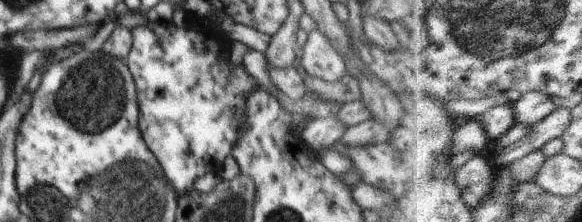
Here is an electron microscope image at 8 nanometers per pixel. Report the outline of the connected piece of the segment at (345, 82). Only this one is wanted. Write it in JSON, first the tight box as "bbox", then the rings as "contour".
{"bbox":[305,74,363,106],"contour":[[[345,74],[338,81],[328,82],[317,77],[308,77],[305,80],[305,88],[308,92],[315,92],[322,100],[332,100],[343,106],[353,101],[360,101],[363,98],[360,82],[353,75]]]}

